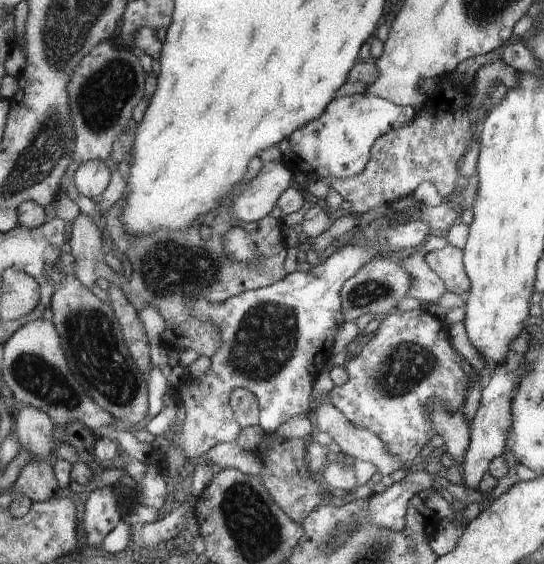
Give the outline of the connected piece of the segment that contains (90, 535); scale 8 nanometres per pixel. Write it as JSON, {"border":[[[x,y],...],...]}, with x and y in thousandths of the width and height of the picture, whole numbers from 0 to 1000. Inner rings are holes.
{"border":[[[208,862],[169,871],[154,894],[153,936],[165,972],[186,972],[191,954],[222,924],[221,895]]]}

